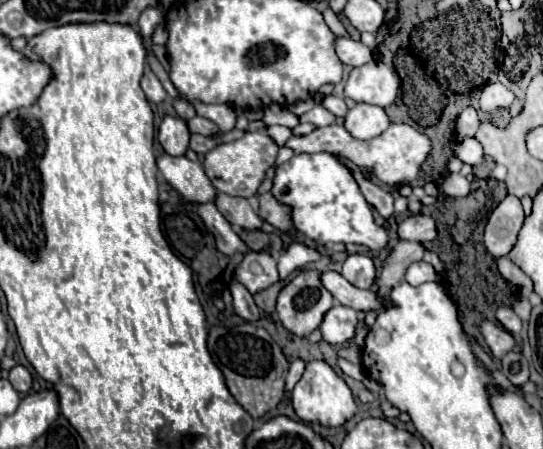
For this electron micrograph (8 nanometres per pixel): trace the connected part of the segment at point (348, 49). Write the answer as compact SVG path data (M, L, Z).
M338 37L336 41L336 55L344 65L350 67L360 67L368 61L372 61L372 49L366 47L364 43L352 41L350 37Z

